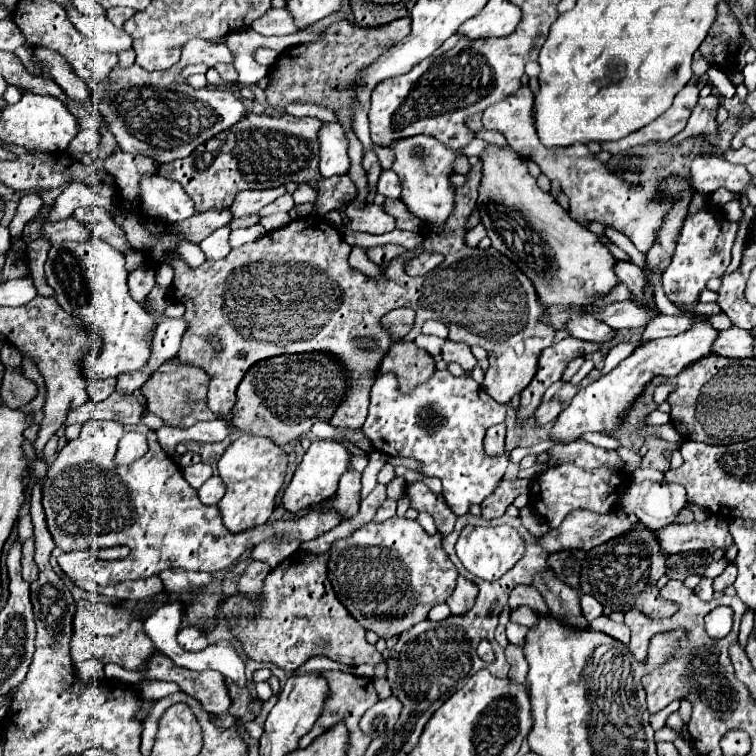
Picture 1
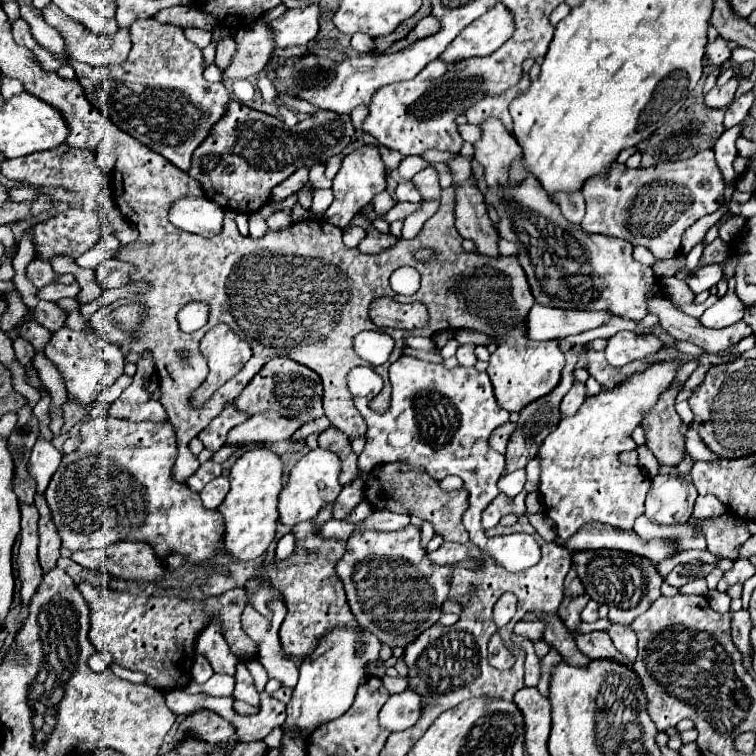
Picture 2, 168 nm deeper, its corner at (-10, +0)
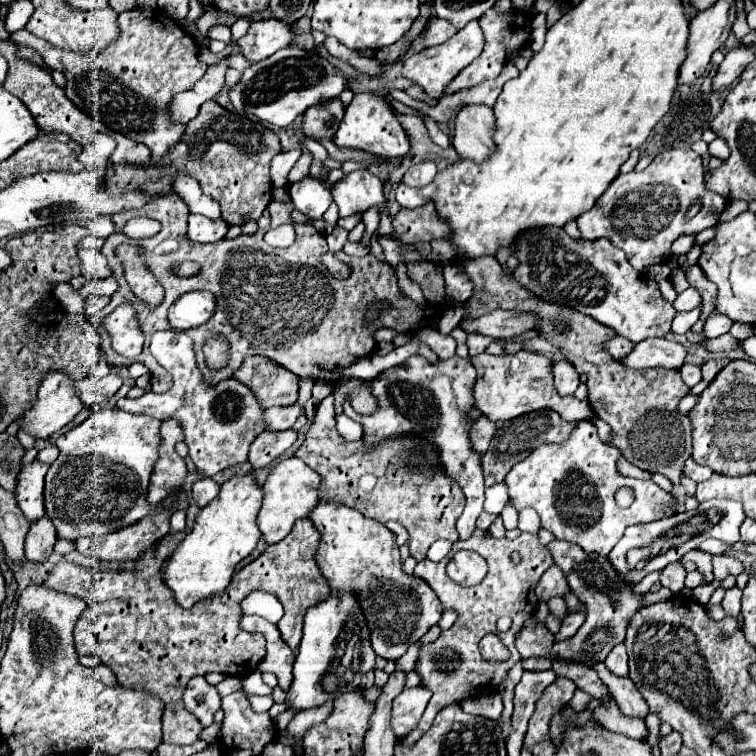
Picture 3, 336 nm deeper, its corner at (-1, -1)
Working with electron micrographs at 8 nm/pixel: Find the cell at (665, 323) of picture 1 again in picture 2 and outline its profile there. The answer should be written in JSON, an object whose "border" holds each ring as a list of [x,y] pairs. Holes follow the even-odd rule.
{"border":[[[732,276],[728,281],[728,293],[710,309],[704,311],[704,315],[700,317],[700,323],[708,329],[724,329],[728,325],[734,325],[742,319],[744,309],[742,309],[742,301],[734,295],[735,277]]]}

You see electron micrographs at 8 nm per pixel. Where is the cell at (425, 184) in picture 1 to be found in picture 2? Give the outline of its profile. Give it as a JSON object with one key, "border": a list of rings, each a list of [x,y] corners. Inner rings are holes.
{"border":[[[428,165],[428,167],[422,169],[422,171],[418,171],[418,173],[414,175],[412,183],[418,187],[418,191],[420,191],[420,195],[422,195],[424,201],[440,199],[440,195],[442,195],[442,187],[440,187],[440,183],[438,183],[438,171],[436,171],[432,165]]]}

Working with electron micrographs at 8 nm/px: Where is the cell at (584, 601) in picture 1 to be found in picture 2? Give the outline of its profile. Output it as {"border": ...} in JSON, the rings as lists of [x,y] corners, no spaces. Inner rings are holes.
{"border":[[[590,599],[588,605],[586,605],[584,611],[582,611],[582,619],[584,619],[586,623],[594,623],[594,621],[598,621],[598,607],[600,607],[600,603],[594,601],[594,599]]]}

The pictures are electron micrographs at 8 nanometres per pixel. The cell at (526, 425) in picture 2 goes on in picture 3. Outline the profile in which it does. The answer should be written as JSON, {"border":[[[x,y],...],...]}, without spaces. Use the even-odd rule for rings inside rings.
{"border":[[[531,412],[531,414],[525,414],[525,416],[519,416],[519,418],[505,422],[503,428],[497,430],[485,456],[481,456],[485,486],[493,486],[493,484],[503,482],[507,472],[513,468],[513,464],[525,460],[541,444],[559,444],[559,442],[567,440],[571,436],[573,428],[575,428],[575,422],[561,420],[557,416],[557,412]]]}

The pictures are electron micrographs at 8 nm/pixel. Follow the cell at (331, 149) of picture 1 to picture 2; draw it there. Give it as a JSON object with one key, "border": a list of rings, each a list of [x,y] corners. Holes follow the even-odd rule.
{"border":[[[364,145],[360,149],[354,149],[352,153],[348,153],[344,159],[342,159],[342,165],[340,165],[340,171],[338,175],[334,177],[332,181],[332,191],[334,191],[334,203],[328,207],[324,219],[328,223],[334,223],[336,227],[344,229],[350,219],[360,213],[360,207],[362,205],[368,205],[378,193],[382,193],[386,189],[386,167],[380,159],[380,153],[378,153],[378,147],[374,145]]]}

